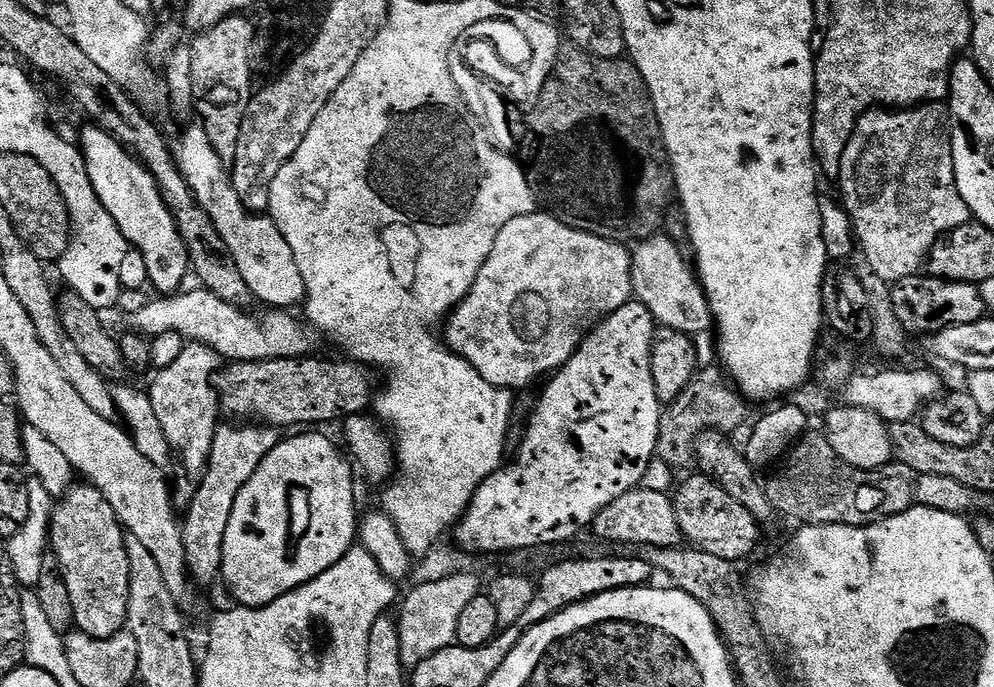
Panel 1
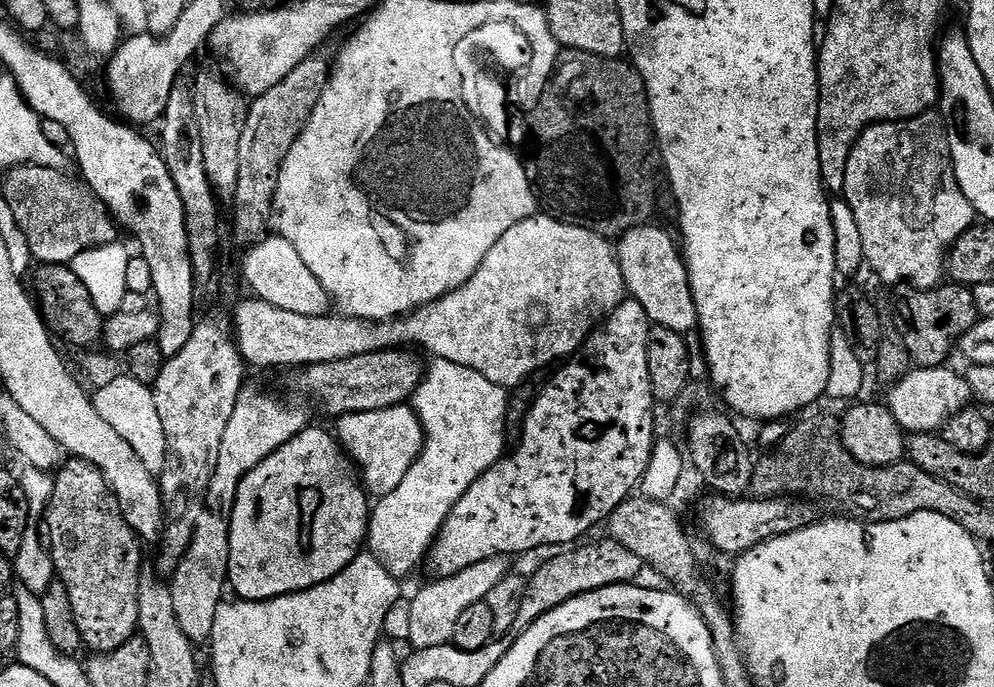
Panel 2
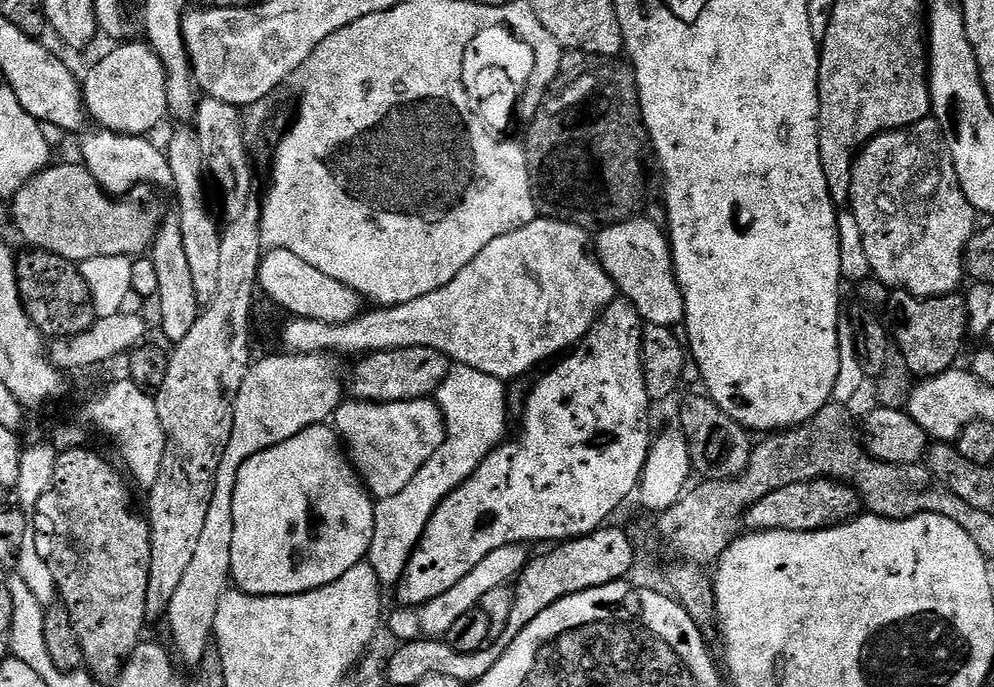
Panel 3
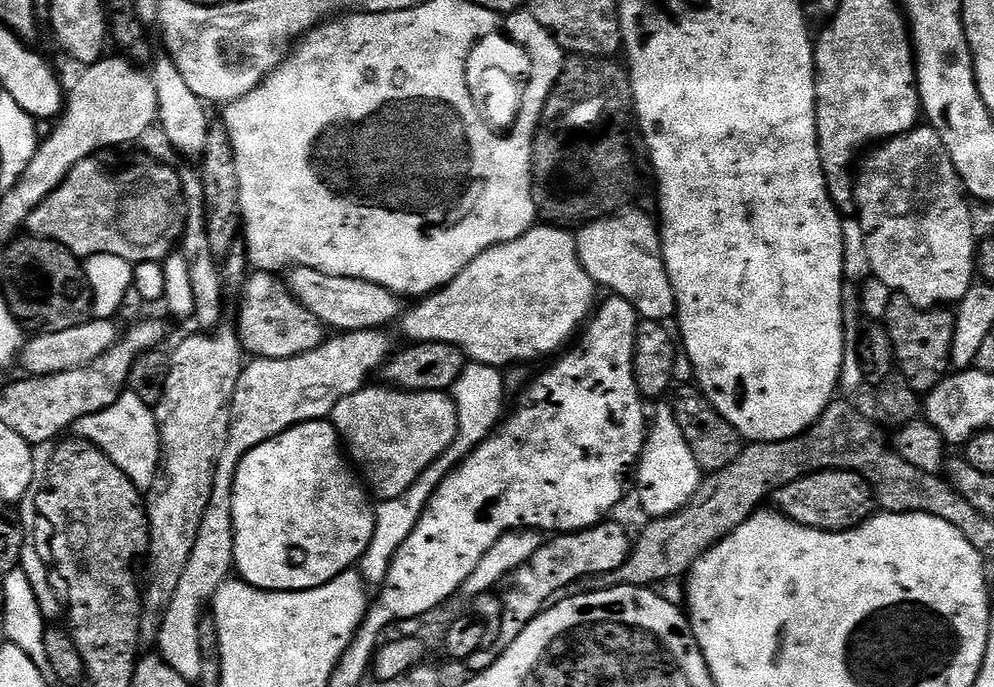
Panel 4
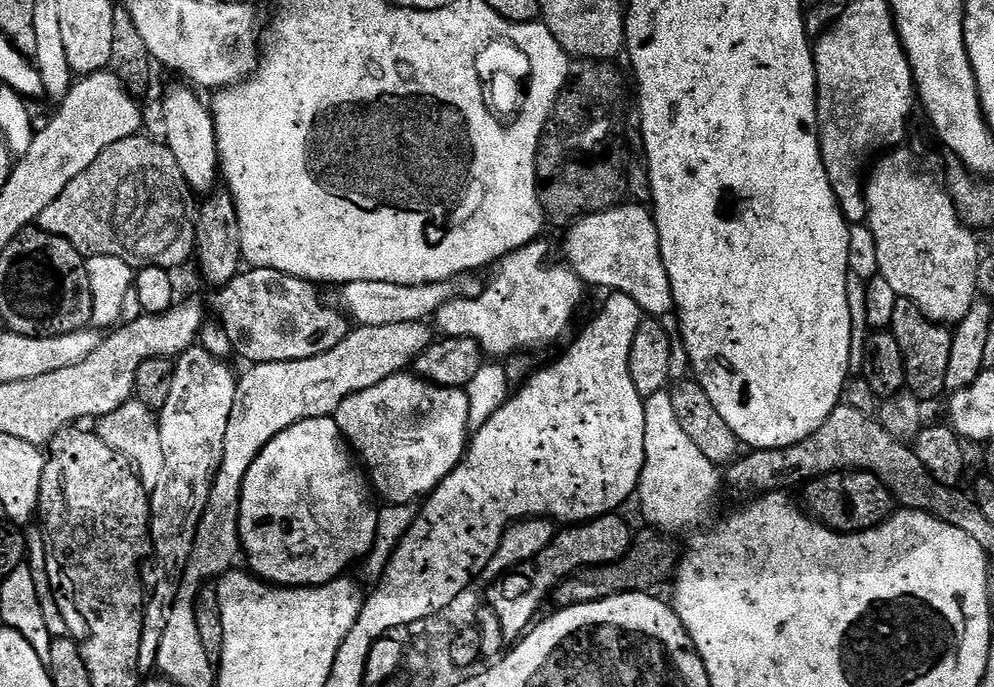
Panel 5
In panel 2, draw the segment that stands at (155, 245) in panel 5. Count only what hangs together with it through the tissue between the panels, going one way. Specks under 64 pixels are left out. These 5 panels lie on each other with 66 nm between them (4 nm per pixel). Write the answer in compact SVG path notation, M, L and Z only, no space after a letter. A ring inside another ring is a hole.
M18 164L3 173L2 191L6 194L6 202L10 202L10 210L14 213L14 222L26 234L26 242L32 251L33 261L40 264L67 264L78 254L88 248L99 248L117 239L117 225L111 215L79 183L68 177L67 171L59 172L53 168L43 168L37 164Z

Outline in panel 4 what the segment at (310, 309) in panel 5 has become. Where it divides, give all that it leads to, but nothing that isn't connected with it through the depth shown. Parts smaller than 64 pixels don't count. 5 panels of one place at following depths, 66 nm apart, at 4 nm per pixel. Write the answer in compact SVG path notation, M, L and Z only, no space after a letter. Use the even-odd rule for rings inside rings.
M253 271L242 285L244 293L240 296L240 313L236 316L234 327L249 357L262 360L281 360L306 354L324 344L326 325L306 306L293 298L283 283L276 281L271 272Z

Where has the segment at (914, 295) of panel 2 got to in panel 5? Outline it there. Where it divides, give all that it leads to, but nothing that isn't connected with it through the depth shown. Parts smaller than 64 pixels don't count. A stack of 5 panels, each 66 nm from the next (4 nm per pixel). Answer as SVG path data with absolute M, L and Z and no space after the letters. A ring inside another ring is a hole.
M897 299L894 306L894 318L892 319L892 327L890 333L897 340L898 347L902 352L902 362L904 363L904 382L907 391L919 398L921 402L928 400L936 400L940 395L946 392L946 369L950 362L950 346L952 345L952 332L943 324L936 324L930 318L926 318L922 314L922 310L918 310L918 306L914 306L914 302L909 300Z

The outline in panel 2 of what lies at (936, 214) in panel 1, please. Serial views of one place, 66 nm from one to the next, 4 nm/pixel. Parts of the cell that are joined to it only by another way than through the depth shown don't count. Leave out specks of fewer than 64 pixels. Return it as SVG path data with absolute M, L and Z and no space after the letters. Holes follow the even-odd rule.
M933 110L924 112L920 116L915 116L909 120L885 120L883 124L872 124L861 134L858 142L850 150L850 158L846 162L846 182L842 199L853 211L854 221L858 224L858 231L862 236L862 250L867 267L872 267L872 272L887 286L899 286L910 284L913 288L938 288L946 276L946 261L948 252L966 234L966 230L977 223L978 217L974 206L962 194L962 186L958 186L958 178L954 170L954 162L950 154L950 142L948 141L948 130L944 126L944 117L939 111Z

